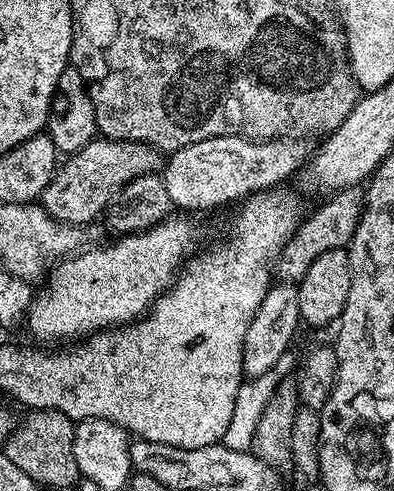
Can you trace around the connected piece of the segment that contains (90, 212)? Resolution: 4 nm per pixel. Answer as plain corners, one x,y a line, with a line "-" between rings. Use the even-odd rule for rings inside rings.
94,139
72,155
60,162
59,168
49,180
47,188
41,192
39,204
64,225
86,227
100,218
108,210
114,197
131,179
148,173
156,174
162,168
163,157
151,145
134,141
110,141

